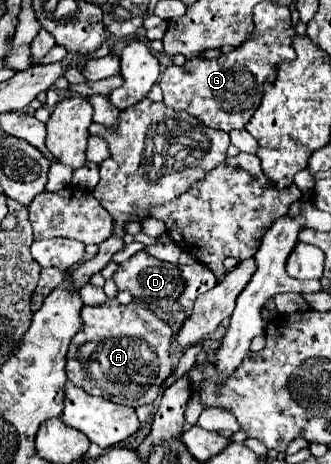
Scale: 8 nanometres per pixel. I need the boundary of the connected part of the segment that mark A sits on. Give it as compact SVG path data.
M109 298L101 306L83 306L81 308L81 330L73 336L69 352L67 352L67 378L83 388L91 396L109 398L117 404L127 404L131 408L139 408L143 404L153 404L159 396L161 384L171 374L171 358L169 348L173 340L173 330L167 322L157 318L145 304L129 302L121 304L117 298Z

